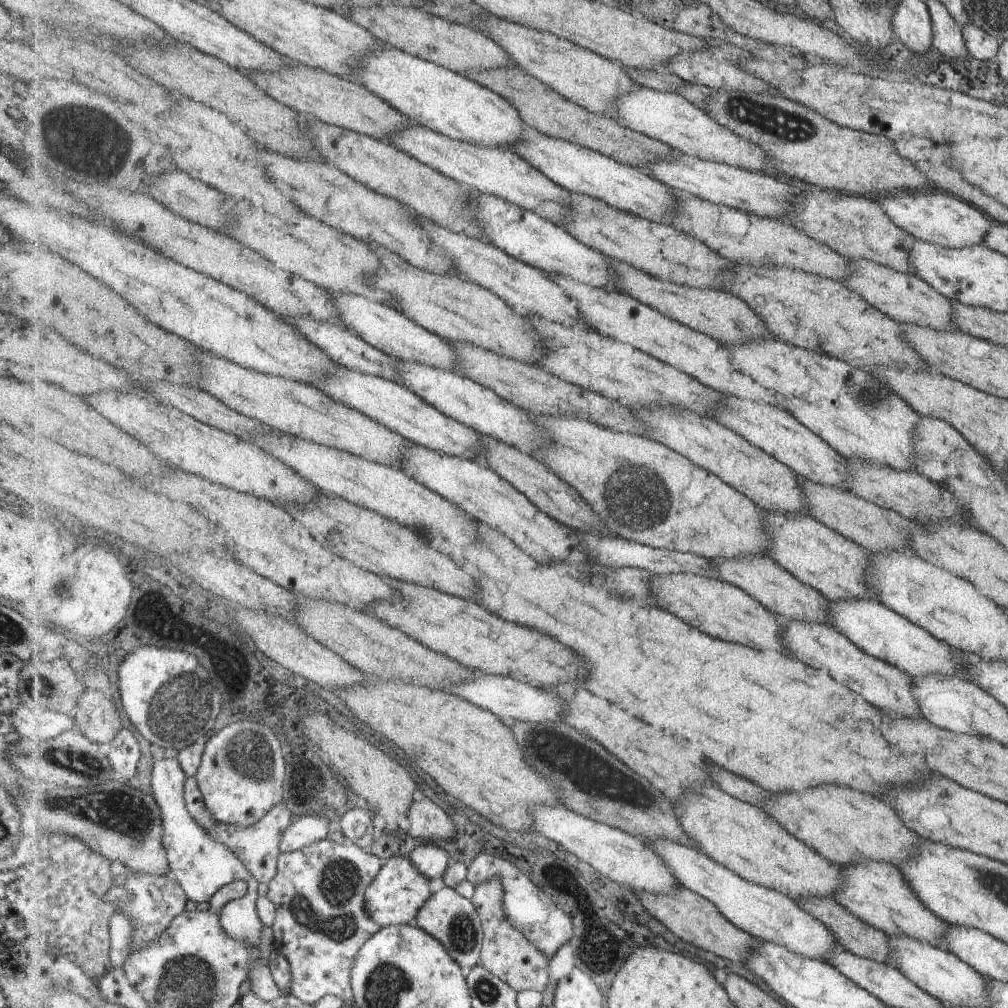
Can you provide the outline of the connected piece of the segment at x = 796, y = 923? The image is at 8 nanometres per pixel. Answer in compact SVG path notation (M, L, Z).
M670 840L645 842L649 848L659 852L659 856L663 856L663 860L670 865L671 872L679 878L681 884L713 902L723 916L757 939L782 944L795 954L822 961L828 961L831 954L843 949L841 942L826 924L811 916L811 913L801 908L797 901L787 894L748 881L727 868L727 865L713 860L707 853L695 848L681 846Z

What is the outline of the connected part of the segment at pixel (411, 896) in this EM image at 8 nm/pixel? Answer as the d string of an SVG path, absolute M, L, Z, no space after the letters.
M395 853L382 865L382 870L367 888L366 909L382 928L395 924L414 924L418 912L432 896L429 880L427 876L419 872L410 857Z

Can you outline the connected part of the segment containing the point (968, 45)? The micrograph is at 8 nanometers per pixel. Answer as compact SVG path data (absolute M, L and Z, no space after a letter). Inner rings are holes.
M969 20L960 25L960 29L968 56L970 58L979 58L979 60L987 62L990 66L993 65L997 48L999 48L999 41L983 32L979 26L975 26Z

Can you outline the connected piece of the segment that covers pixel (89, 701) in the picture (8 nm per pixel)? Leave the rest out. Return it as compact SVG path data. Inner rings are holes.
M95 687L83 692L79 698L79 710L75 714L79 718L79 726L83 734L93 743L110 743L117 733L127 725L124 714L117 714L113 700L109 694ZM97 690L97 692L95 692Z

